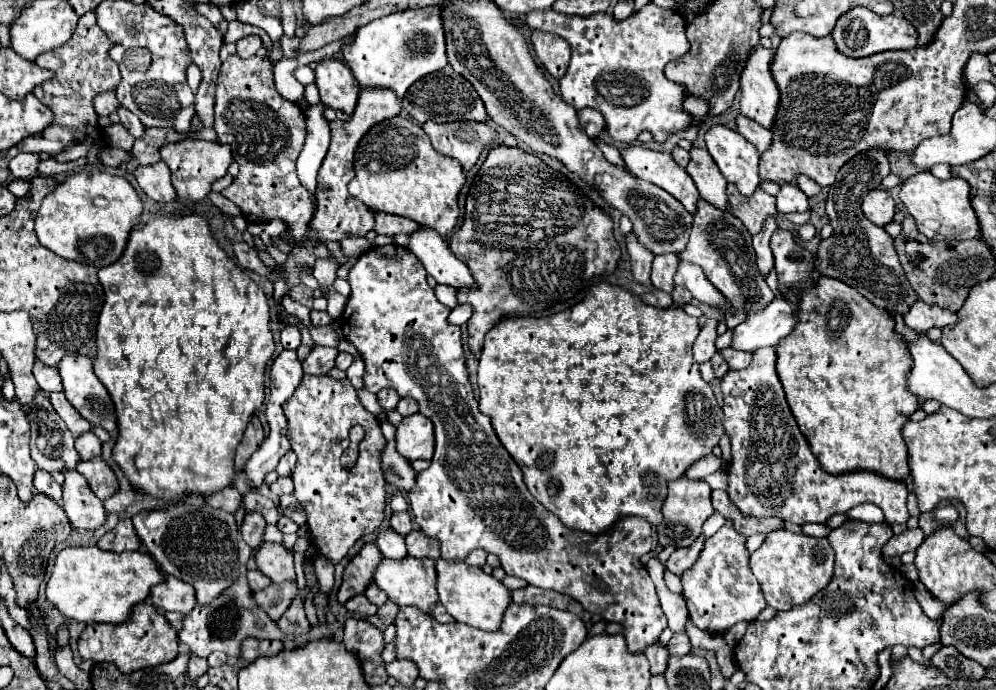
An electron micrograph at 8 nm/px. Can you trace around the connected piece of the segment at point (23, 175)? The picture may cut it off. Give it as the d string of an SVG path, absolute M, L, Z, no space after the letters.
M18 154L16 158L10 160L8 164L8 170L14 178L20 178L20 180L30 180L38 170L38 154Z

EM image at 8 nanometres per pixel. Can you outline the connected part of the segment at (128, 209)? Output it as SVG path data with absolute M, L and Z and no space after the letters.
M98 170L78 172L44 196L36 216L36 236L42 246L66 260L104 268L122 256L140 216L142 200L124 176Z

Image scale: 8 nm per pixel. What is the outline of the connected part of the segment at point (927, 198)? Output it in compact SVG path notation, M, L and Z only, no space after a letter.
M928 170L918 172L910 176L908 180L902 182L900 190L900 200L914 216L918 230L928 236L930 240L970 240L970 238L980 238L978 230L978 218L972 210L970 204L970 186L962 178L950 178L950 180L940 180Z

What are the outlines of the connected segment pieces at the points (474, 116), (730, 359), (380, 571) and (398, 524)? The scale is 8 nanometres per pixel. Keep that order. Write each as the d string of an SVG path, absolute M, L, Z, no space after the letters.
M446 66L430 76L424 76L416 84L412 84L410 92L406 92L406 96L402 100L402 106L418 124L424 124L426 120L434 120L438 124L460 122L460 120L486 122L486 118L488 118L478 92L472 88L472 84L466 78L462 78L458 72L454 72L452 66Z
M724 348L724 350L720 350L720 354L730 364L732 370L742 370L752 360L752 354L750 352L740 352L740 350L734 350L734 348Z
M406 556L404 560L386 560L384 558L380 562L380 566L376 568L374 582L378 584L380 590L384 590L388 594L388 600L398 604L400 608L414 606L414 608L422 610L424 614L430 614L430 610L438 604L436 568L434 568L434 560L430 560L430 558L424 558L424 560L418 560L412 556Z
M394 512L392 520L390 520L390 528L402 536L406 536L412 530L412 522L408 512Z

